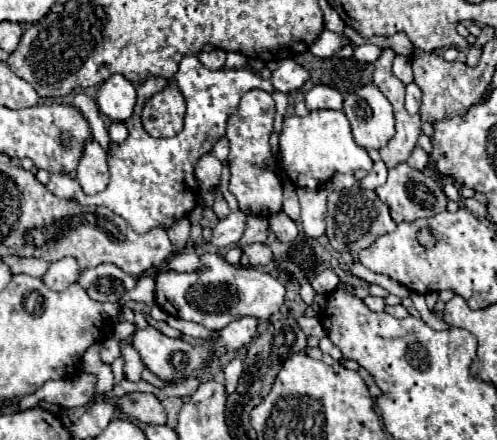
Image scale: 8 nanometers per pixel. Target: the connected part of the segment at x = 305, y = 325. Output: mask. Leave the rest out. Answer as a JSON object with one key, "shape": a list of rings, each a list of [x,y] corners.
{"shape":[[[302,315],[297,320],[298,325],[302,328],[302,331],[306,334],[306,336],[314,336],[318,339],[325,336],[326,331],[324,330],[324,327],[318,317],[312,318]]]}

